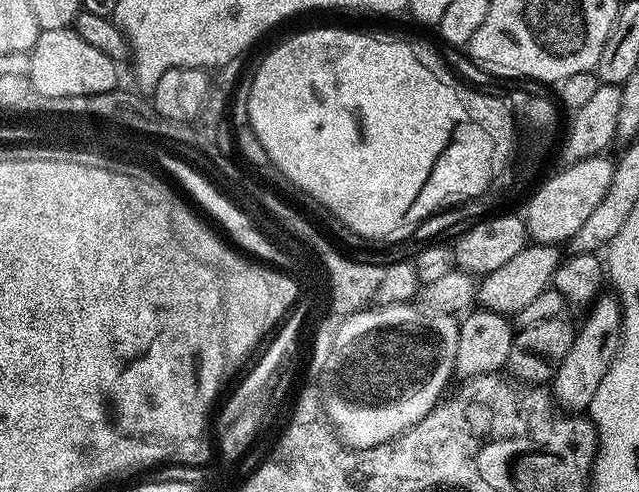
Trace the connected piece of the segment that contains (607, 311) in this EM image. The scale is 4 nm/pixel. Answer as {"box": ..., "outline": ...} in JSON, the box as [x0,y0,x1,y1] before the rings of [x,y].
{"box":[551,293,621,413],"outline":[[[605,293],[592,306],[593,313],[585,325],[576,332],[567,357],[563,357],[563,365],[555,373],[551,390],[552,402],[565,413],[585,413],[591,405],[591,397],[599,390],[599,381],[607,377],[607,369],[611,369],[611,361],[615,361],[617,350],[621,344],[621,307],[612,294]]]}

